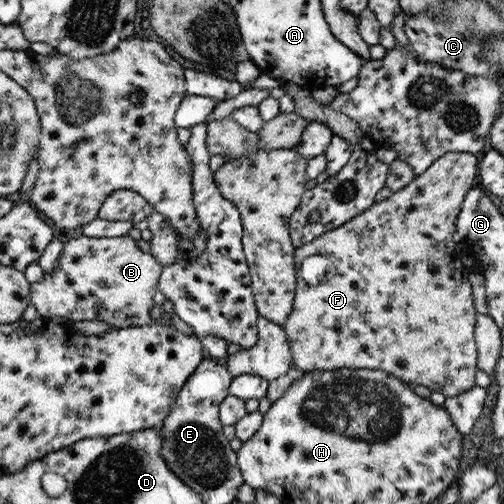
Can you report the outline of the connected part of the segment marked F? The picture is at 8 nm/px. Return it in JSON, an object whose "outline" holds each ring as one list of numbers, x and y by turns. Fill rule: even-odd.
{"outline":[[465,152,445,153,437,158,435,162,432,162,419,176,413,177,413,180,408,182,402,190,391,193,391,196,381,200,381,202,377,202,377,204,371,204,361,214,353,216,351,220,345,221,337,228,321,233,317,238,294,249,294,267,296,270,294,299,287,320,281,324,289,343,293,367,304,372,335,370,336,368,380,370,393,375,410,387,421,385,426,386,430,391,440,392,445,399,475,386,473,376,477,369,476,346,474,343,476,310,473,309,472,290,467,279,469,271,463,267,462,255,455,253,453,250,457,239,455,219,457,219,457,213,459,213,465,193,471,187,476,186,477,176,475,172,477,172,477,155],[315,254,330,259,335,267,335,274,331,274,331,278,325,280,325,282,312,286,303,280,299,270,301,270,301,262,307,256,315,256]]}

